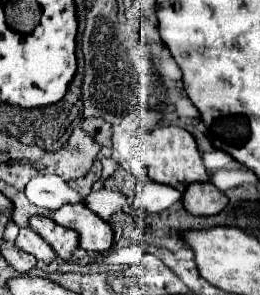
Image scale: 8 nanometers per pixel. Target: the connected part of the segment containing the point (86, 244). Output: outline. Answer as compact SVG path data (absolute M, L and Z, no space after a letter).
M67 204L51 216L57 224L79 232L79 246L87 252L105 252L113 246L115 230L85 204Z

